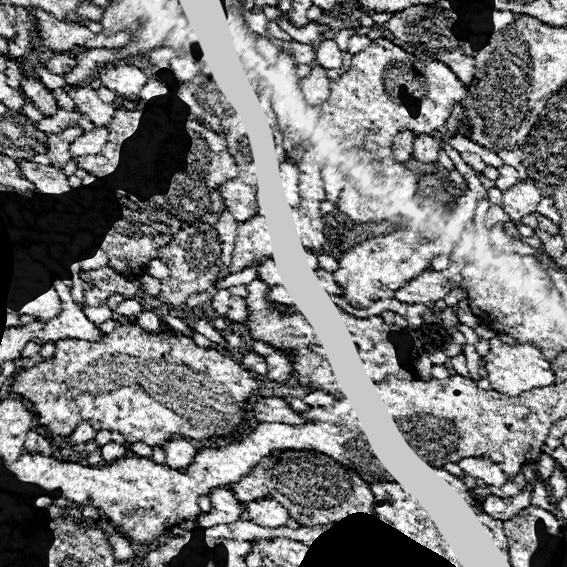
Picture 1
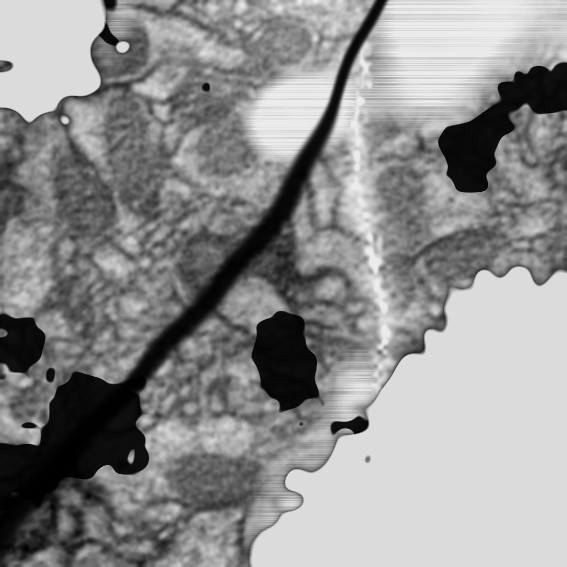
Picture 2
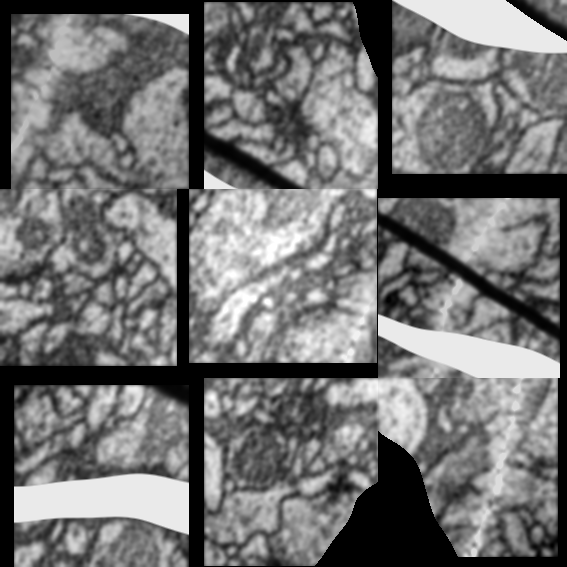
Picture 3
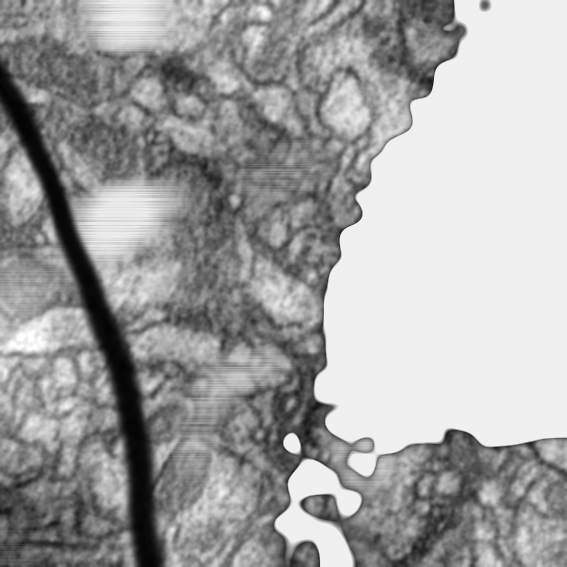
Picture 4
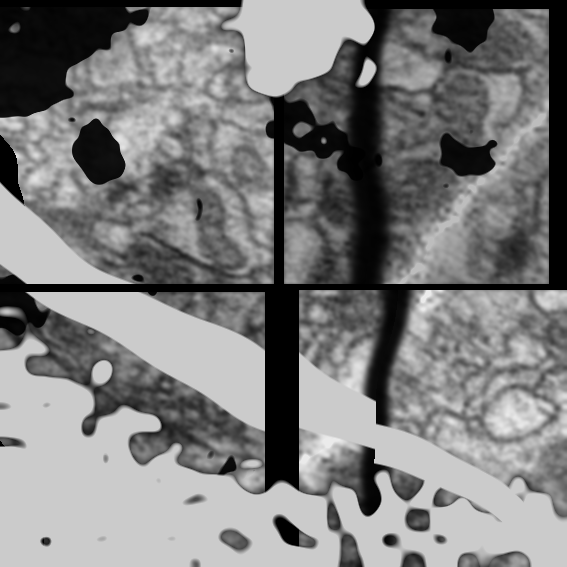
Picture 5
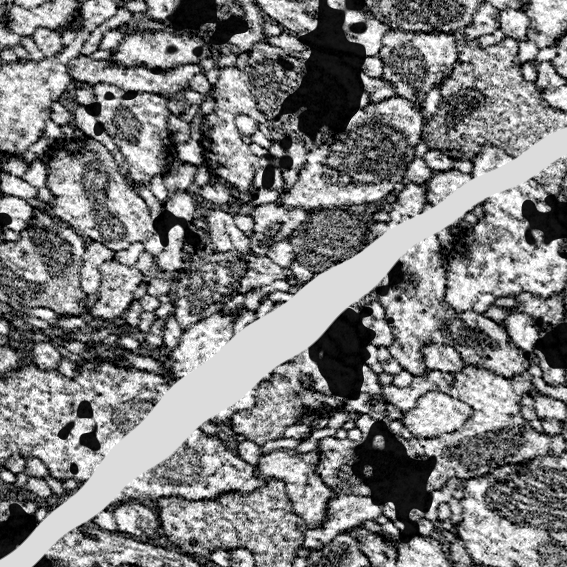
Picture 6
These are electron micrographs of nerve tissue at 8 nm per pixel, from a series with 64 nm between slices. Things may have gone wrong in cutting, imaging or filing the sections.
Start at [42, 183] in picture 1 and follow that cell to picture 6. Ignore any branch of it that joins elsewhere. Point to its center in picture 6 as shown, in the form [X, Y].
[16, 214]

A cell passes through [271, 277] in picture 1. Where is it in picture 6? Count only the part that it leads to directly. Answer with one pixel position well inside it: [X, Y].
[158, 287]

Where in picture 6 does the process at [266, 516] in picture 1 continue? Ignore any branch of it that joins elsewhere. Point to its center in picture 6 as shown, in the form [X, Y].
[241, 561]

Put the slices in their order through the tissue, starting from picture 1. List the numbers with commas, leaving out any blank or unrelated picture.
1, 2, 3, 4, 5, 6

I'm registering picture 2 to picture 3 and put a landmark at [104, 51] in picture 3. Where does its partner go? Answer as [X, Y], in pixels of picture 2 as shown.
[247, 300]

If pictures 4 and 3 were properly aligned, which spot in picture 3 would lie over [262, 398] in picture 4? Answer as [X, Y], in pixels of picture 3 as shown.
[367, 257]

